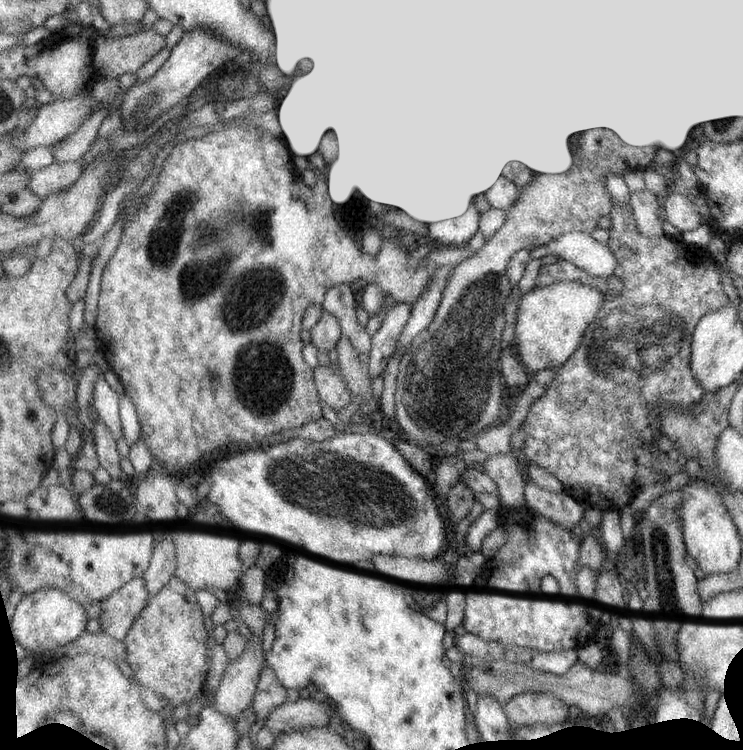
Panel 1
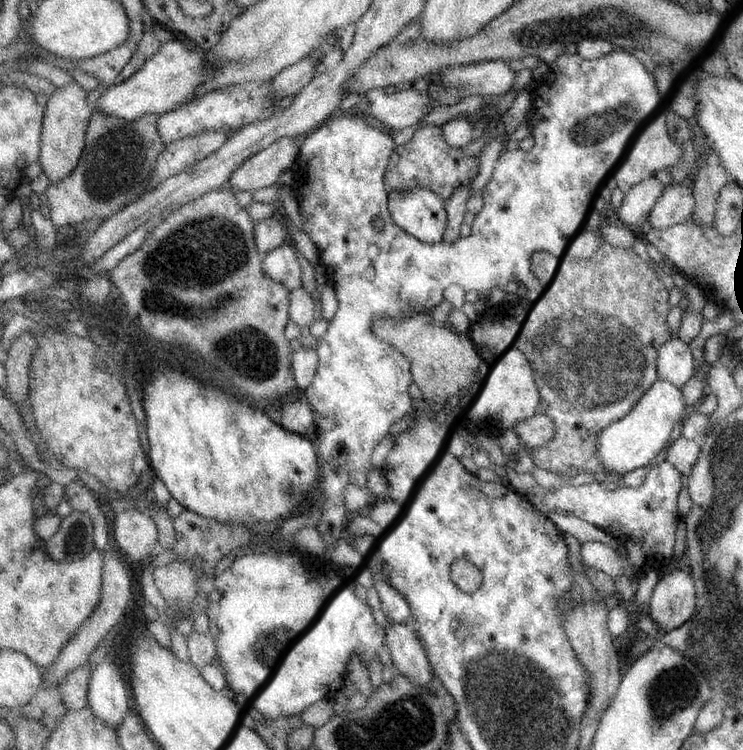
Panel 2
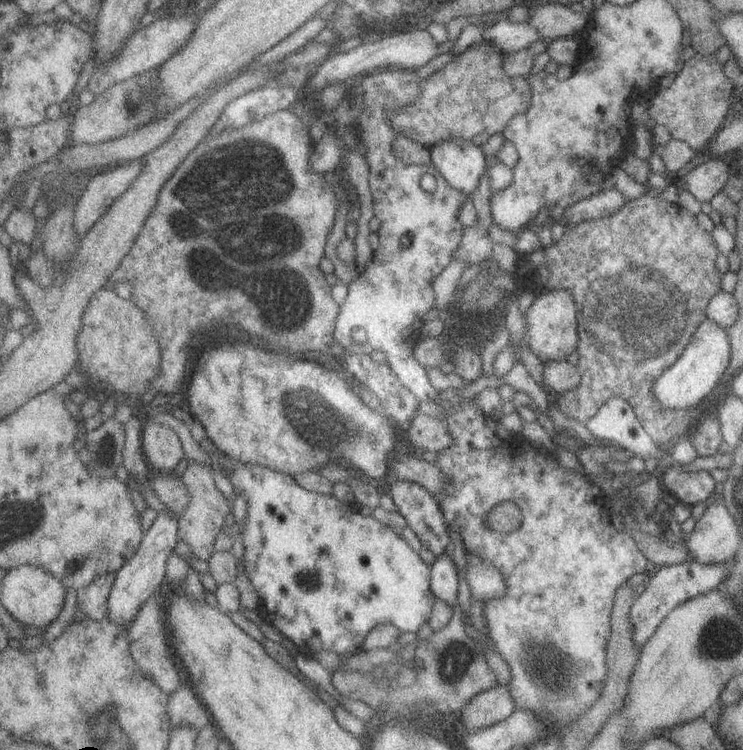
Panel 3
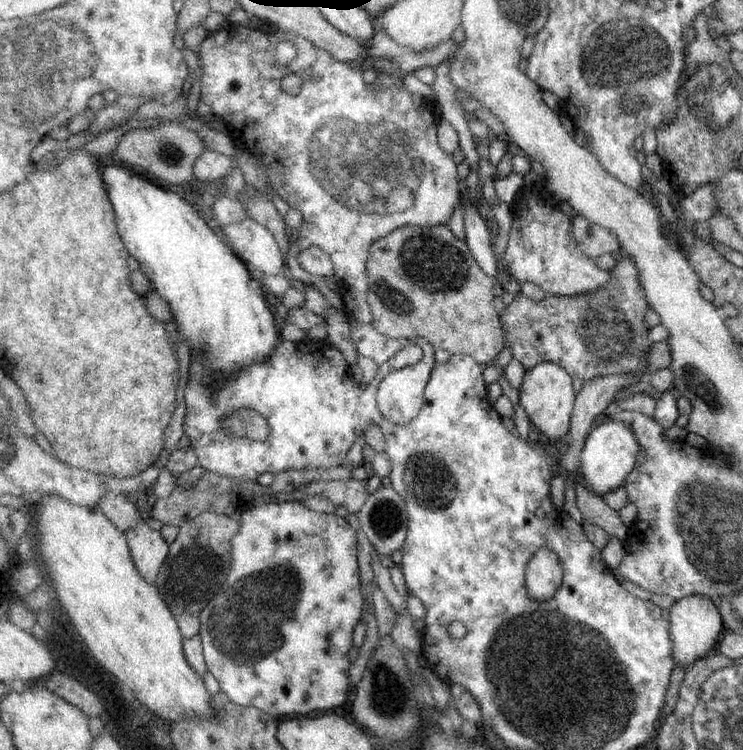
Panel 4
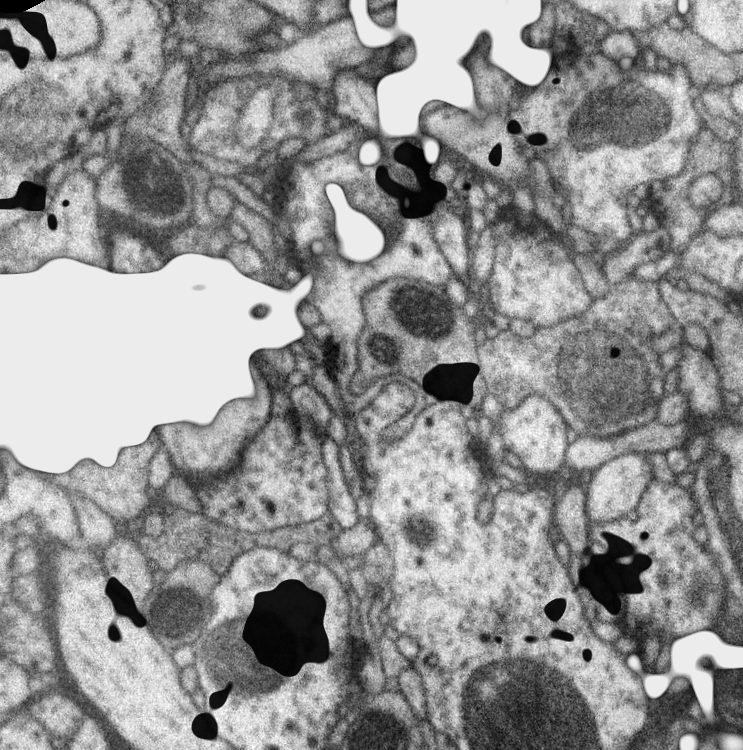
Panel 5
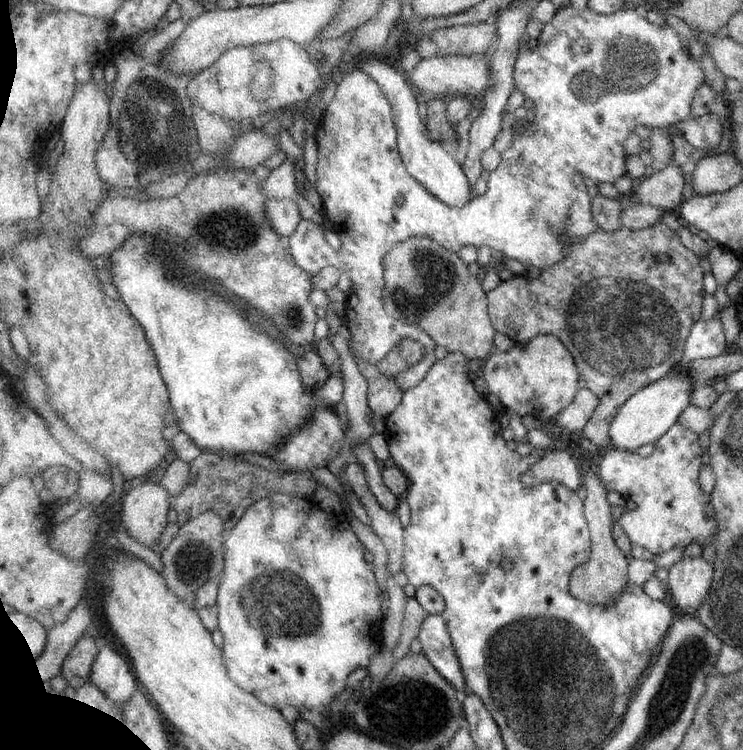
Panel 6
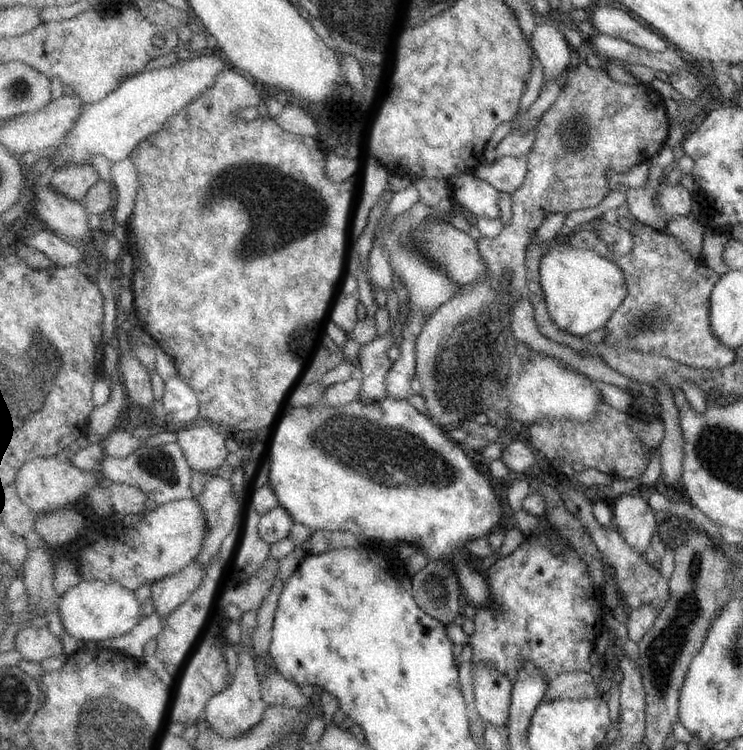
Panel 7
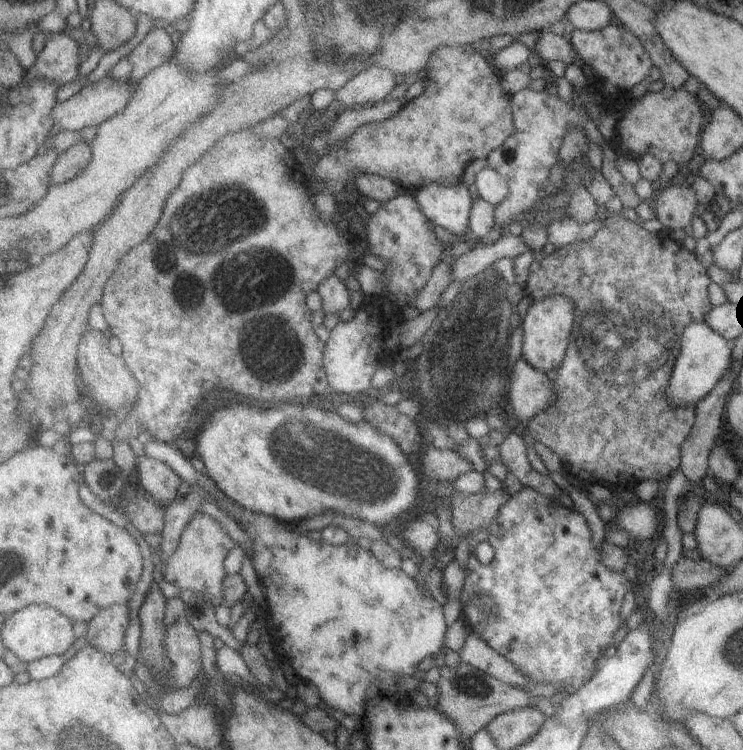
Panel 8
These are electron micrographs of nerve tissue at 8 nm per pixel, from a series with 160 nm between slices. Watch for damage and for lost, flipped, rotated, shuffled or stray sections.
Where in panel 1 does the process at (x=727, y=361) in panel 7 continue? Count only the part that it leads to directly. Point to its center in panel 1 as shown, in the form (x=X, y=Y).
(x=594, y=428)

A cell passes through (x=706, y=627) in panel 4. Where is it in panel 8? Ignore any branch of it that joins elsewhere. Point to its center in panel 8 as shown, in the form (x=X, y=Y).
(x=719, y=539)

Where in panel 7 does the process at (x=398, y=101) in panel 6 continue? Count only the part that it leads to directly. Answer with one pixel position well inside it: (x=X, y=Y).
(x=480, y=197)

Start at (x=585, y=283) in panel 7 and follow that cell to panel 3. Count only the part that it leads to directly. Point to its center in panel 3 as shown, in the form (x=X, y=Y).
(x=554, y=333)

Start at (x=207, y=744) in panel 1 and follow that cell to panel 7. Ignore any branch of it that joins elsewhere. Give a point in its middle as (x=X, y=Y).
(x=231, y=713)

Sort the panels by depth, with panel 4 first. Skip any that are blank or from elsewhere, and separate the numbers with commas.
4, 5, 6, 2, 3, 8, 1, 7

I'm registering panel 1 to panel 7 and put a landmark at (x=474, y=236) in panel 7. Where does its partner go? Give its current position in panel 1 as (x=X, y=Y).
(x=449, y=261)

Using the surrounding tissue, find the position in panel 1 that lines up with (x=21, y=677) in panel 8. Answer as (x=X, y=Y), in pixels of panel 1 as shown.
(x=23, y=676)

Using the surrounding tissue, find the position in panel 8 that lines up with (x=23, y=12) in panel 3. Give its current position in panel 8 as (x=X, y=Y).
(x=1, y=57)

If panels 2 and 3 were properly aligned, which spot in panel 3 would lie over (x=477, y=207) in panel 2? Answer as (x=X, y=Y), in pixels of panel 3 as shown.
(x=514, y=146)

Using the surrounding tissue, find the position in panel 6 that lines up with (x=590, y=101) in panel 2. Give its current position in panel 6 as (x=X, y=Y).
(x=594, y=61)

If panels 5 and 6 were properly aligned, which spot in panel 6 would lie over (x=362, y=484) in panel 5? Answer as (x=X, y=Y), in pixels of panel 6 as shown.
(x=380, y=434)

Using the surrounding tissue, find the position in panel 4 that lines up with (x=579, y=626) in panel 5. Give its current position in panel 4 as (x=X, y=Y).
(x=598, y=571)

